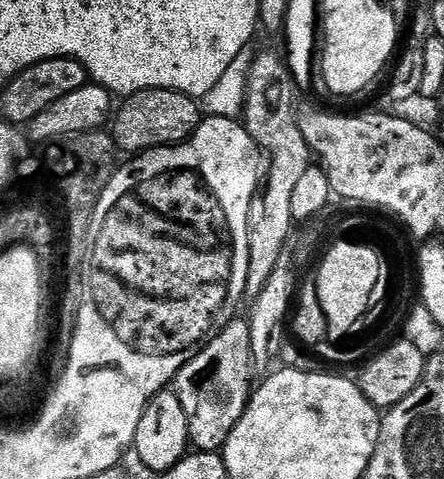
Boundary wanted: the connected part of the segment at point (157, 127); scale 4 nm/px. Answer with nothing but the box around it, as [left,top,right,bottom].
[111,88,203,154]

